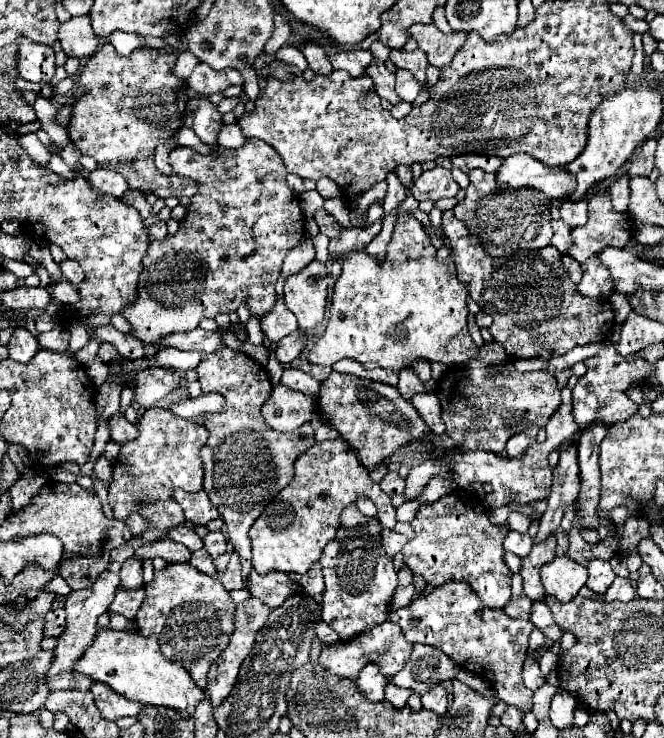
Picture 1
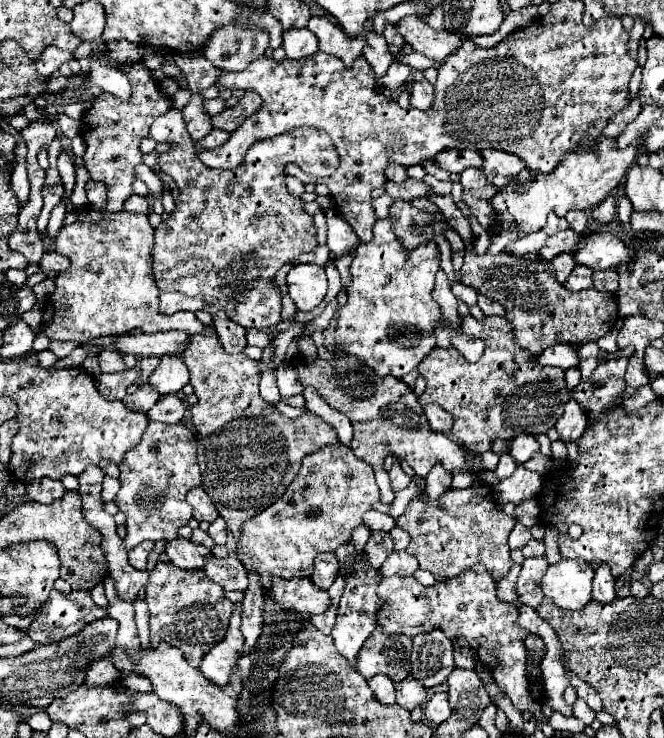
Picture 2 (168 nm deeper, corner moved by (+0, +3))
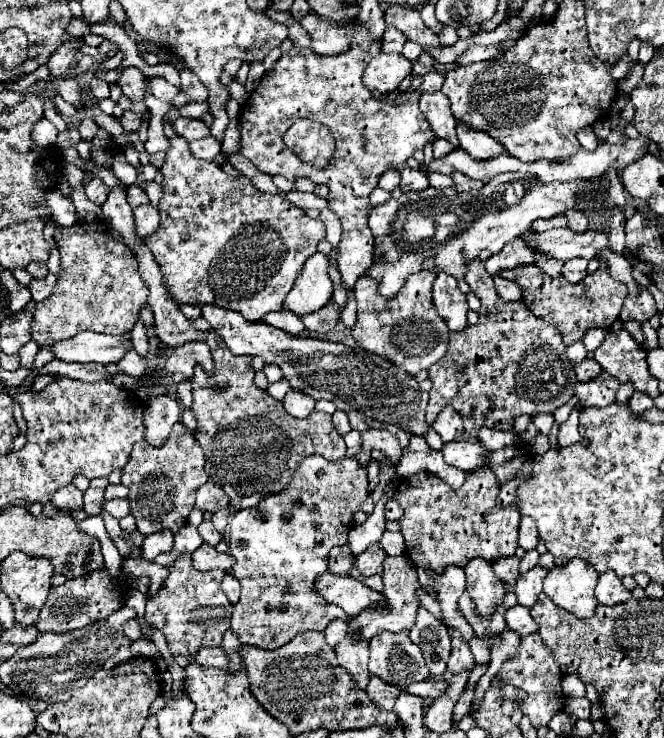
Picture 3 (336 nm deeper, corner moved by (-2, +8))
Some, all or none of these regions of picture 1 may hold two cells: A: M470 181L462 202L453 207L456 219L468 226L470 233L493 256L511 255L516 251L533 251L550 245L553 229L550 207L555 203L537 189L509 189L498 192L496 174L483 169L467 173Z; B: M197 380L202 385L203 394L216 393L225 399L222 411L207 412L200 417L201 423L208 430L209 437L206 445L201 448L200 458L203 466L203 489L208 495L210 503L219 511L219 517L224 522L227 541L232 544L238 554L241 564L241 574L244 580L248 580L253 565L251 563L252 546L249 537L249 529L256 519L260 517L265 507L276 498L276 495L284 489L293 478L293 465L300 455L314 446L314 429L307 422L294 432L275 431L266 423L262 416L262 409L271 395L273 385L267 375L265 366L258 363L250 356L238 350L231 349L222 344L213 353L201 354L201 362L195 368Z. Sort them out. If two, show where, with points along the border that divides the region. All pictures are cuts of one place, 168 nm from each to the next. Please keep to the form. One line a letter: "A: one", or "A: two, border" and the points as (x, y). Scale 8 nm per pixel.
A: one
B: one

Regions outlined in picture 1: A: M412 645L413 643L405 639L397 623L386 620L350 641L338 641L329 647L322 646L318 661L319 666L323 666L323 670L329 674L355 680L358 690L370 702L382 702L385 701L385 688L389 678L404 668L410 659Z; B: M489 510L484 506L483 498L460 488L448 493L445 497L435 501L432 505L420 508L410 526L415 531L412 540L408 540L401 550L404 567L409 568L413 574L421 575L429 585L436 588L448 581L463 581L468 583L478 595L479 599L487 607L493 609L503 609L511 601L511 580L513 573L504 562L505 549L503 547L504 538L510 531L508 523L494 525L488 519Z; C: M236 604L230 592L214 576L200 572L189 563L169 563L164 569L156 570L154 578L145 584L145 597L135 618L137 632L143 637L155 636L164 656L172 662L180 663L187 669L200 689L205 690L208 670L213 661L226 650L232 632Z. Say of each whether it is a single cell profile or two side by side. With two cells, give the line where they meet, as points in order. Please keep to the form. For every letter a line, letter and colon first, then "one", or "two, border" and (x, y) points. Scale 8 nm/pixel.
A: two, border (388, 678), (375, 665), (368, 663), (354, 679)
B: one
C: one

